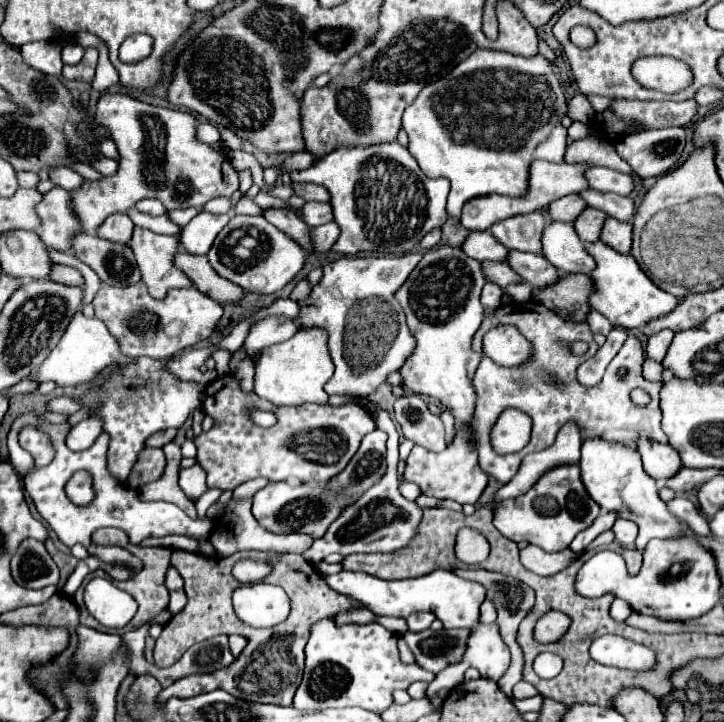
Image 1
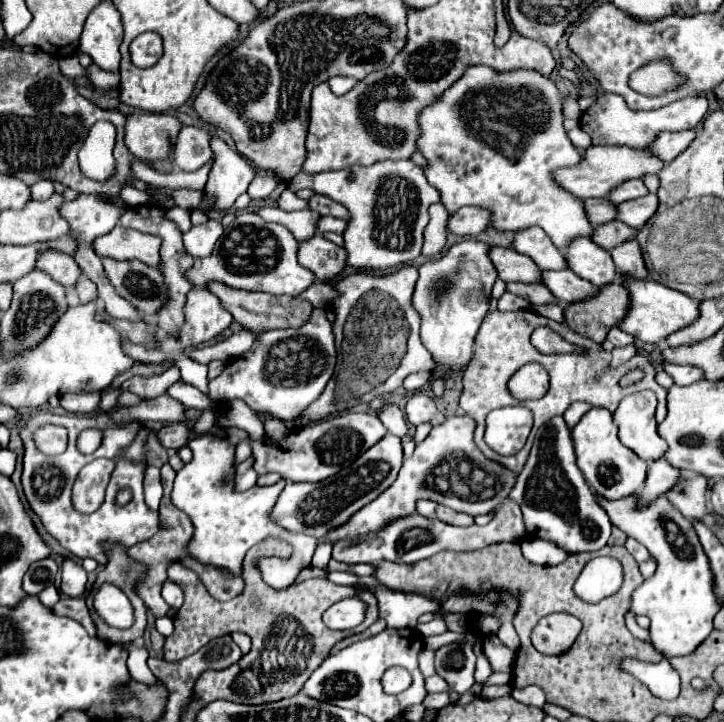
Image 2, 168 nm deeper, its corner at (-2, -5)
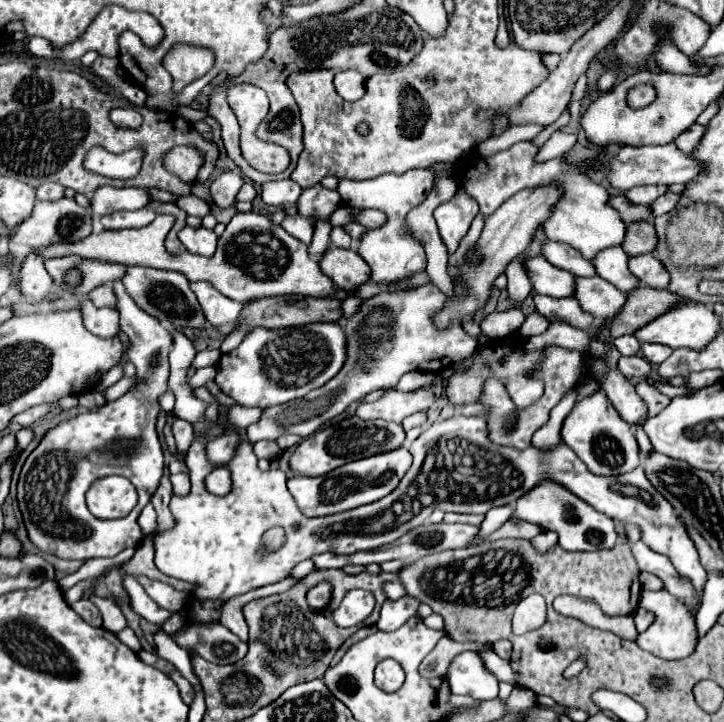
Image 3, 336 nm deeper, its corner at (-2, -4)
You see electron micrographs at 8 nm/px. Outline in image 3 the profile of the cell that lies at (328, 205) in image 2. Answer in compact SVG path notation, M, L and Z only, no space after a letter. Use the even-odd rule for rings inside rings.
M361 210L355 216L355 222L365 228L379 228L385 222L385 214L379 210Z

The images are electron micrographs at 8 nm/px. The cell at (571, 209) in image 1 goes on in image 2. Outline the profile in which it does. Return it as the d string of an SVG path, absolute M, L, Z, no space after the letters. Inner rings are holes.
M607 197L587 199L585 209L589 209L589 219L595 225L603 225L603 223L609 223L609 221L617 219L617 205L611 203Z

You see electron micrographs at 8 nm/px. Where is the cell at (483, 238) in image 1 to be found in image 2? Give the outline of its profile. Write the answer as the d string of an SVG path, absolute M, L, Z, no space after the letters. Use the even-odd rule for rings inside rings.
M493 247L493 265L499 271L499 279L503 279L505 283L543 283L543 271L539 269L539 265L531 257L517 253L515 249Z

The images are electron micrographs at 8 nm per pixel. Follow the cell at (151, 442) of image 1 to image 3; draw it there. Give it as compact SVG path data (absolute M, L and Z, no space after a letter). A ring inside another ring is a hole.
M175 420L173 426L171 426L171 430L173 430L173 436L175 436L177 448L181 452L187 452L189 446L191 446L191 442L193 442L193 438L195 438L193 426L187 420Z

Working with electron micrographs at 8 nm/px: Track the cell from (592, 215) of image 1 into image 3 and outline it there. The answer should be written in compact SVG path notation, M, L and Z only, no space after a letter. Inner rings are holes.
M651 220L627 224L625 244L621 244L621 248L629 256L653 252L655 250L655 244L657 244L657 236L655 236L655 228L653 228L653 222Z

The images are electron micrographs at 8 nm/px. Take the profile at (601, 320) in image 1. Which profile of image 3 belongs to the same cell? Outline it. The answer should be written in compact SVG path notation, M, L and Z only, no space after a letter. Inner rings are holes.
M619 336L613 340L615 348L623 354L623 356L629 356L629 354L637 354L641 344L635 340L635 336Z

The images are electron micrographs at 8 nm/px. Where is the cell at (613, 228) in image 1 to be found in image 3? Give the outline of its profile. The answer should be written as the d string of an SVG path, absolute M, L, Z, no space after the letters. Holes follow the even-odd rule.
M651 252L635 256L635 258L631 256L629 258L629 270L645 286L651 286L651 288L657 288L657 290L667 290L667 286L669 286L667 270Z

